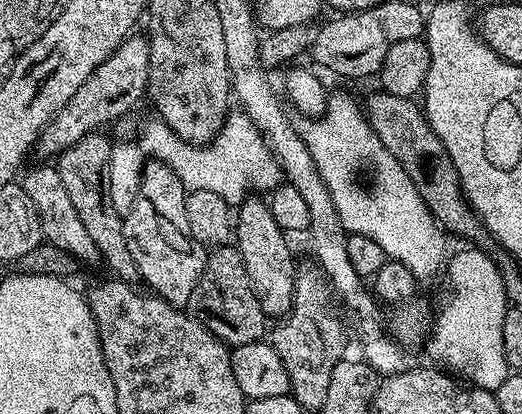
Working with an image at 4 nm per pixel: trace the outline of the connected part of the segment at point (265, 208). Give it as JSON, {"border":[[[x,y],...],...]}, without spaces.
{"border":[[[247,197],[237,211],[236,246],[240,257],[244,257],[244,270],[248,273],[248,281],[252,281],[252,293],[256,293],[256,301],[260,301],[260,309],[264,309],[267,320],[281,321],[286,318],[294,300],[298,271],[294,255],[290,252],[290,239],[273,219],[270,204],[265,198]]]}

